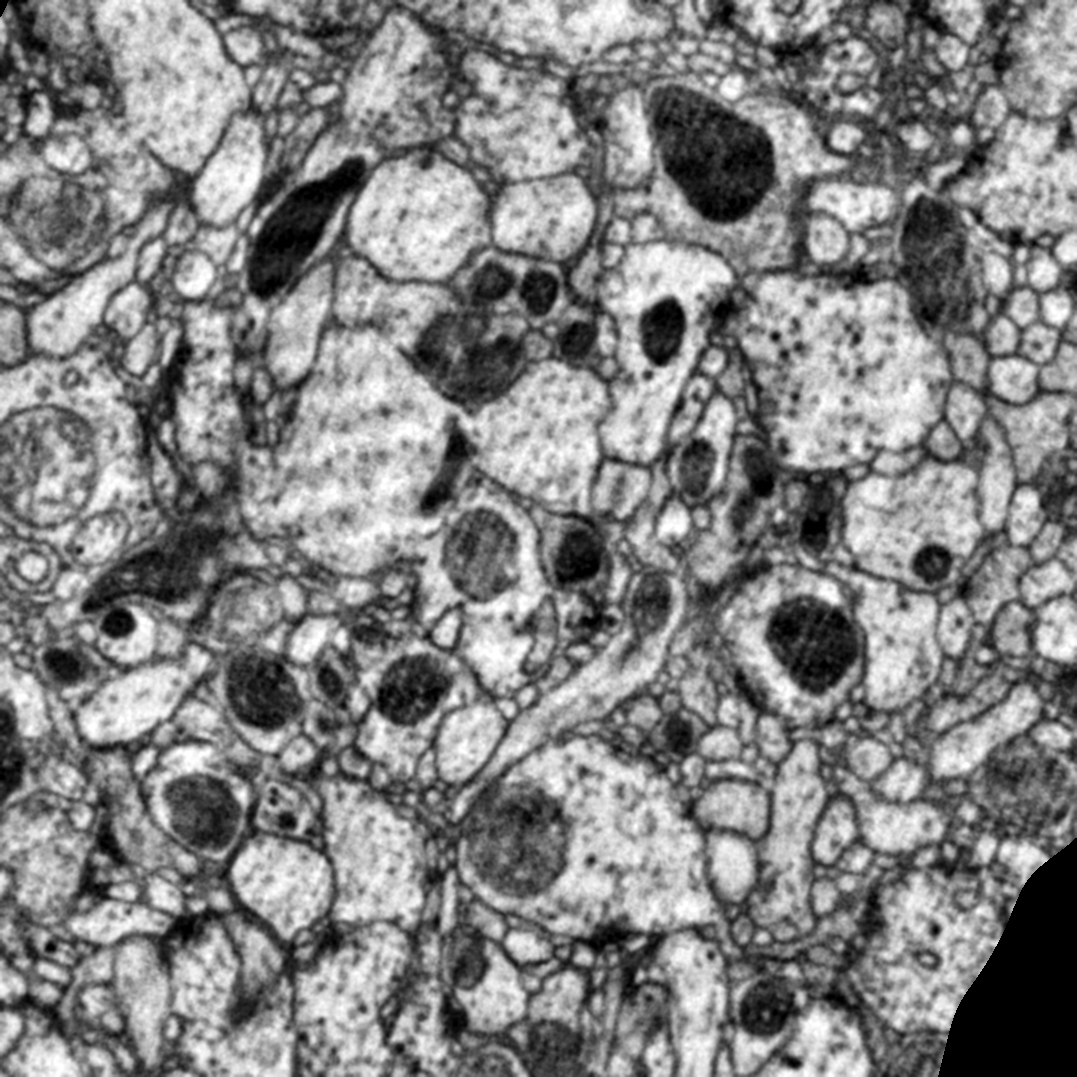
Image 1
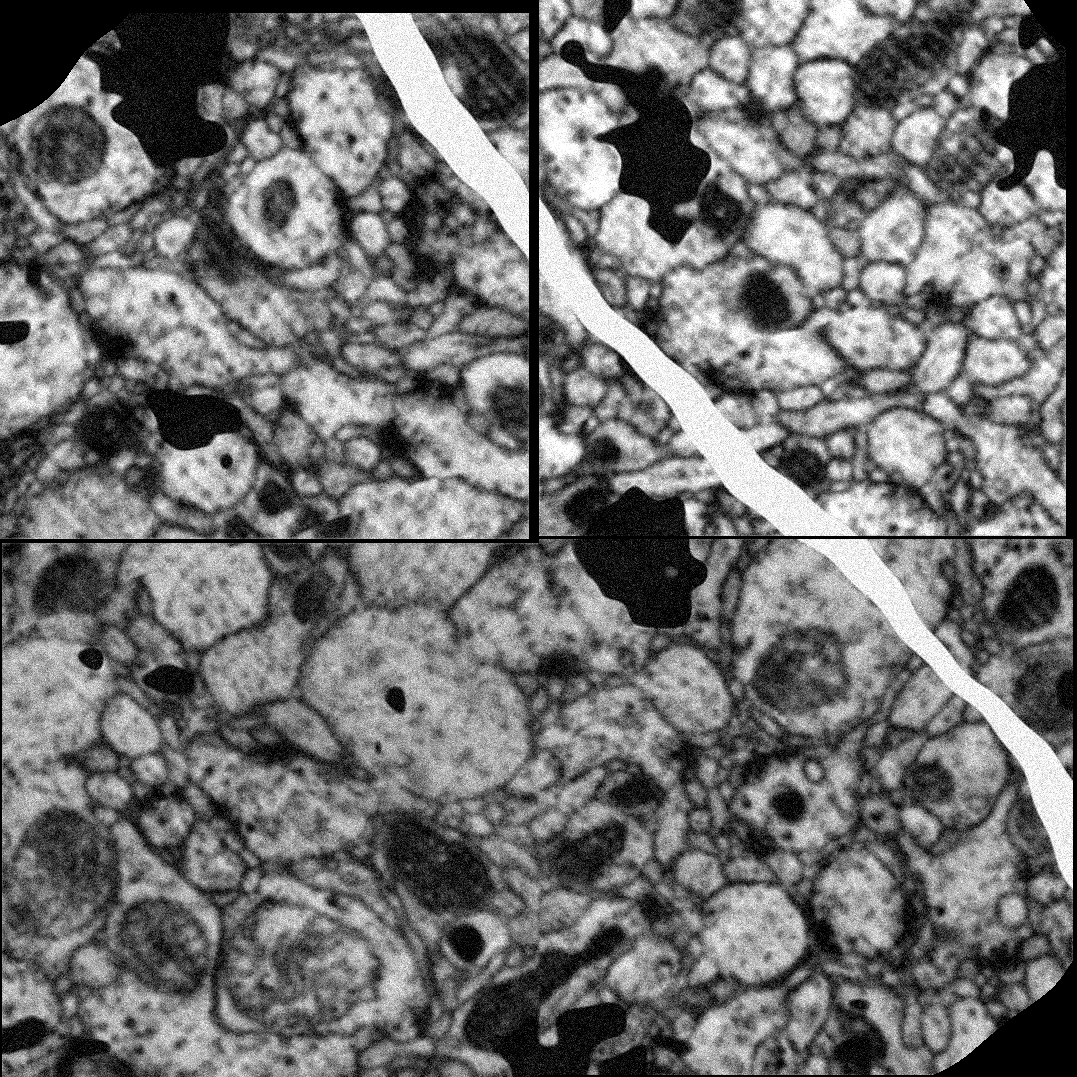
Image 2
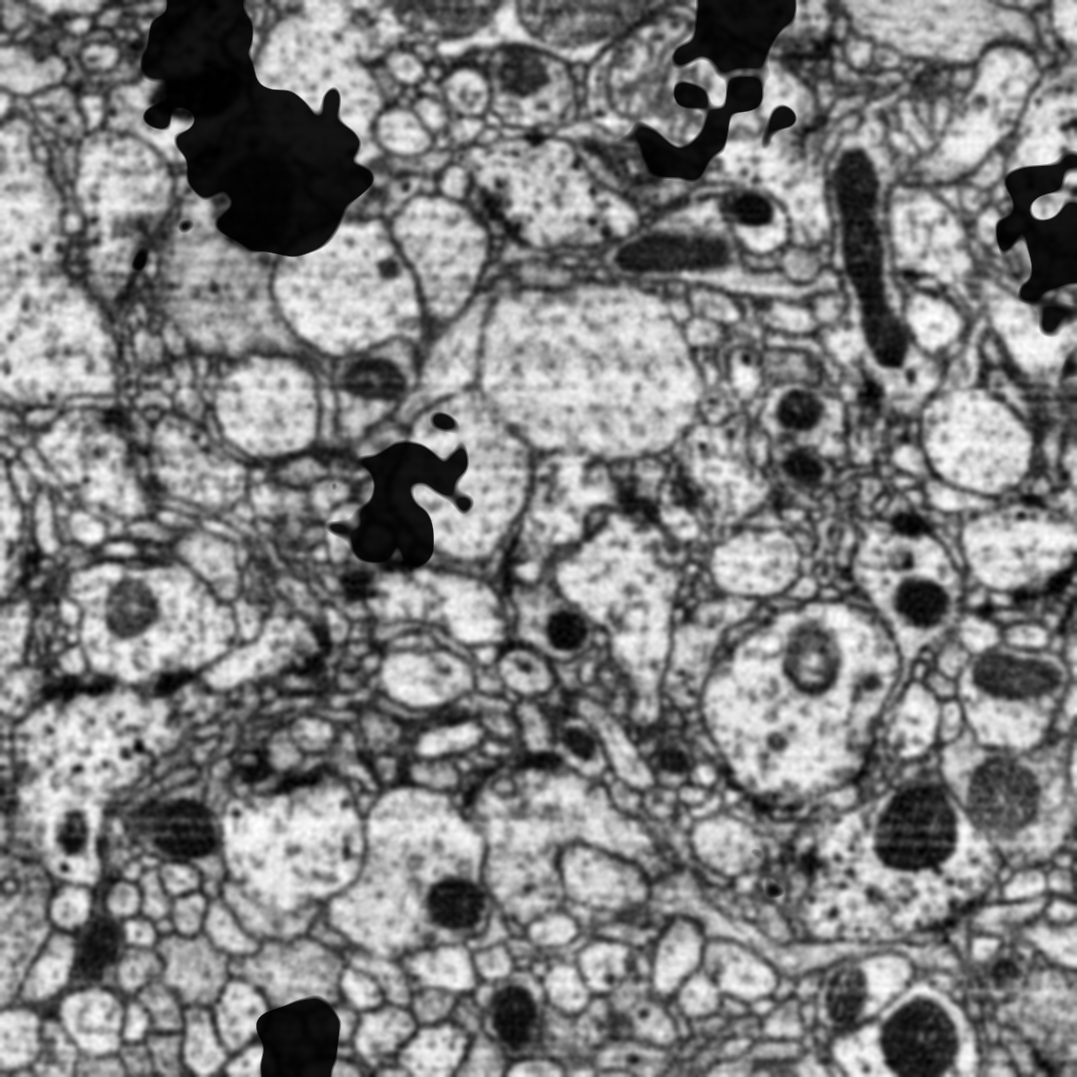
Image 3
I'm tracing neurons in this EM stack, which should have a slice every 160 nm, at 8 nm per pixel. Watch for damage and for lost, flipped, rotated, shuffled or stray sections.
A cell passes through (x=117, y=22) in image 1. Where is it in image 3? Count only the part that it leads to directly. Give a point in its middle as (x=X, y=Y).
(x=315, y=102)

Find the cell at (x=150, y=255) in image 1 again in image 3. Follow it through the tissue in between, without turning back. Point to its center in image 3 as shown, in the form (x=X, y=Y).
(x=405, y=67)

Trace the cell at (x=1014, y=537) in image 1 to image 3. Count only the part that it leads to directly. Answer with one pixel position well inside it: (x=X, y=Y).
(x=360, y=991)

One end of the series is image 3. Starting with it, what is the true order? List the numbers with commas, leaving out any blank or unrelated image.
3, 2, 1

